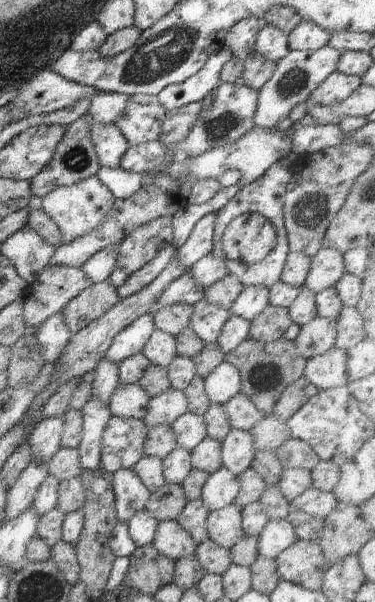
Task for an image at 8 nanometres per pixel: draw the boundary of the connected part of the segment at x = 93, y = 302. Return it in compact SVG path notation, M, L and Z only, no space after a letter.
M111 282L91 284L64 307L62 315L64 322L69 331L76 334L94 319L101 317L120 299L116 287Z

